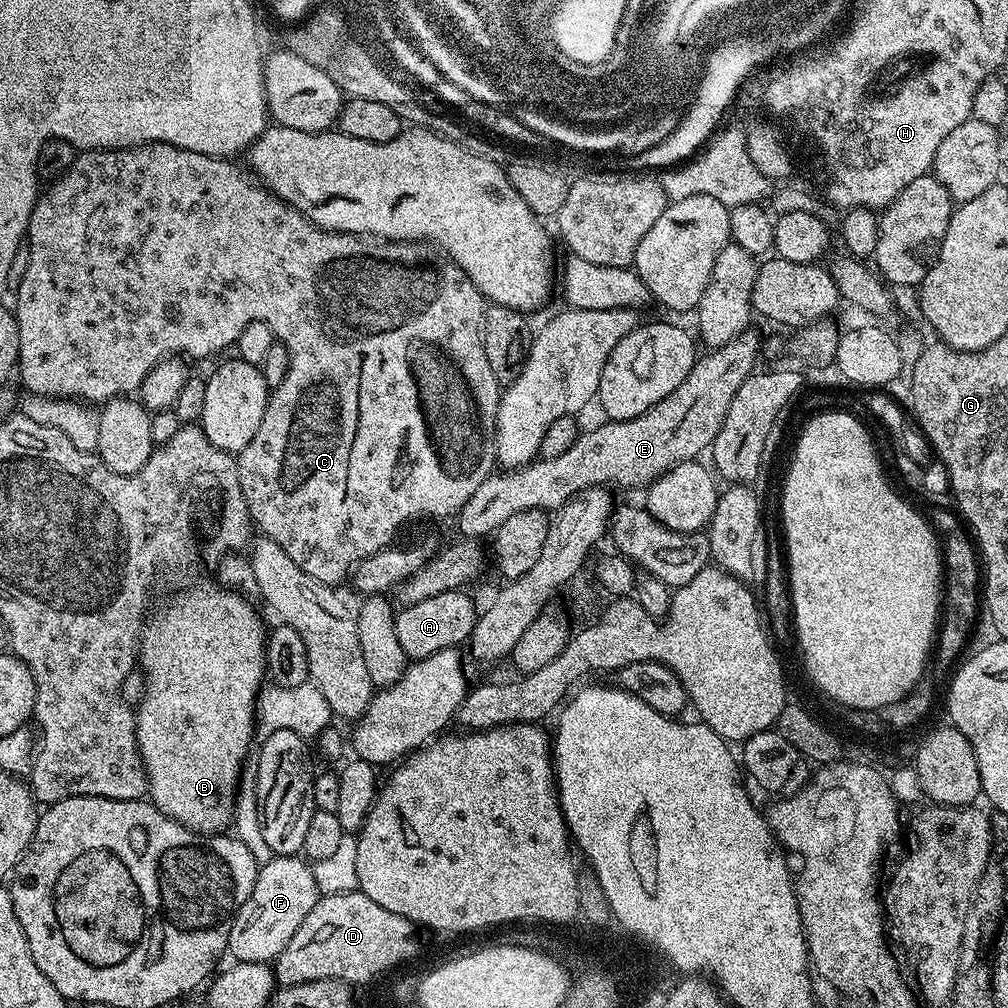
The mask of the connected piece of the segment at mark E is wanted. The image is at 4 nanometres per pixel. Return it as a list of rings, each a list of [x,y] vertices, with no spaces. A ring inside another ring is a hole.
[[[746,330],[738,334],[738,338],[734,338],[726,346],[705,351],[705,356],[703,353],[692,363],[690,374],[686,374],[682,386],[666,394],[662,402],[650,406],[650,410],[646,410],[641,416],[629,420],[608,420],[597,428],[590,429],[589,432],[588,429],[581,431],[574,446],[570,446],[566,454],[558,454],[558,458],[549,460],[537,458],[523,468],[500,470],[487,476],[482,486],[474,490],[466,506],[462,506],[459,510],[458,521],[460,520],[461,532],[459,535],[464,538],[491,537],[496,527],[506,522],[506,518],[510,518],[510,514],[535,508],[558,509],[574,494],[587,488],[611,486],[613,489],[640,487],[643,489],[674,466],[684,464],[688,460],[696,460],[699,452],[707,453],[726,418],[726,410],[730,410],[730,402],[734,402],[734,394],[738,394],[742,382],[746,382],[748,377],[757,371],[756,358],[759,359],[762,354],[762,336],[752,331]]]

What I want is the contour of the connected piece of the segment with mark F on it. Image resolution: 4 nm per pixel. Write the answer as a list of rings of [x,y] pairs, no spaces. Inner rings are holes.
[[[277,856],[265,861],[256,873],[250,898],[233,913],[228,952],[238,962],[271,963],[286,948],[294,931],[314,908],[320,897],[311,865],[301,857]]]

